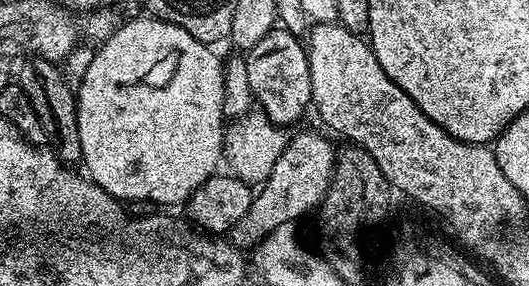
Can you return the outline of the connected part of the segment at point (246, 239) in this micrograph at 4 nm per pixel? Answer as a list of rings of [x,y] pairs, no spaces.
[[[302,133],[299,137],[291,136],[287,140],[285,151],[280,155],[280,159],[276,159],[276,167],[272,167],[270,176],[261,182],[259,189],[262,190],[258,189],[253,194],[247,214],[240,218],[228,232],[228,241],[235,250],[245,251],[244,249],[250,249],[254,244],[257,246],[259,243],[265,242],[282,225],[297,222],[297,217],[304,216],[309,209],[310,212],[317,210],[322,203],[322,198],[326,196],[326,189],[330,185],[330,176],[334,174],[336,149],[335,146],[330,146],[329,139],[331,140],[331,138],[326,137],[321,137],[318,133]]]

